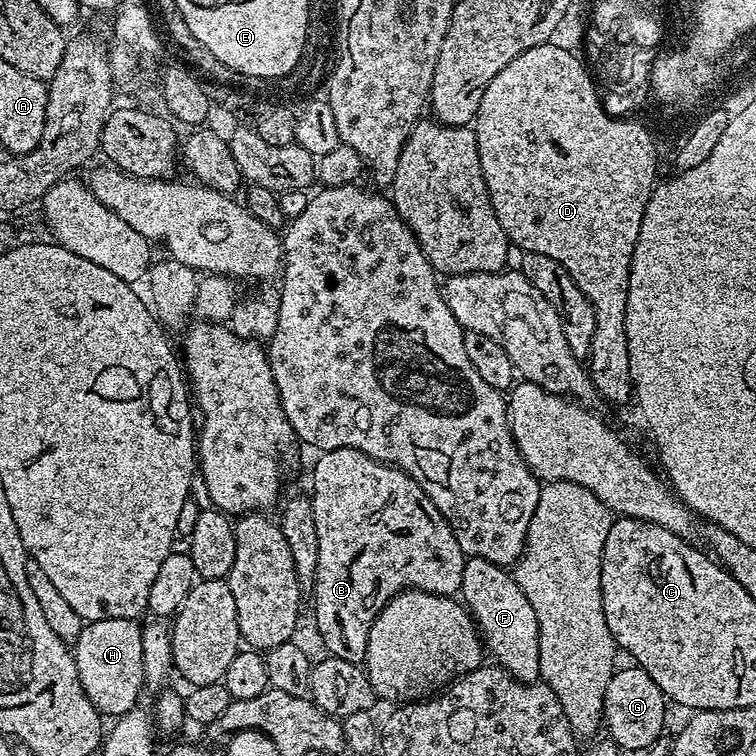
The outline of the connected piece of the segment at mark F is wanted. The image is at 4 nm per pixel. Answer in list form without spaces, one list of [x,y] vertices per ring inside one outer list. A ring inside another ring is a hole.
[[[467,557],[462,570],[462,586],[458,593],[468,613],[476,622],[485,649],[499,667],[504,668],[523,684],[540,680],[540,631],[538,614],[526,599],[526,594],[505,565],[486,562],[486,558]]]

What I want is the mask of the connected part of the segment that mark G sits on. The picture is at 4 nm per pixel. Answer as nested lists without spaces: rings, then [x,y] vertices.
[[[635,666],[617,667],[610,678],[610,686],[606,686],[604,699],[604,719],[607,735],[617,748],[628,752],[640,752],[651,749],[654,741],[661,739],[666,732],[663,724],[663,712],[666,697],[658,682],[646,674],[646,670]]]

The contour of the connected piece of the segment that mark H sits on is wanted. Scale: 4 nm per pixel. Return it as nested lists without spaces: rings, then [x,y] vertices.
[[[106,618],[85,623],[82,634],[78,634],[74,645],[78,678],[86,690],[86,698],[94,702],[101,717],[122,717],[141,703],[140,691],[146,688],[142,662],[143,633],[143,627],[136,620]]]

